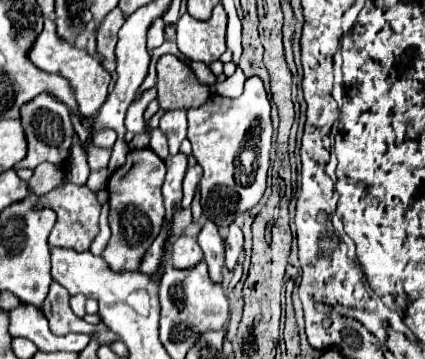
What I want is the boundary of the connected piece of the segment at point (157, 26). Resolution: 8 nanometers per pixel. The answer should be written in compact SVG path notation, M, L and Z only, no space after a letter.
M157 18L151 28L149 28L149 34L147 34L147 48L153 50L157 46L161 46L165 42L165 22L161 18Z

